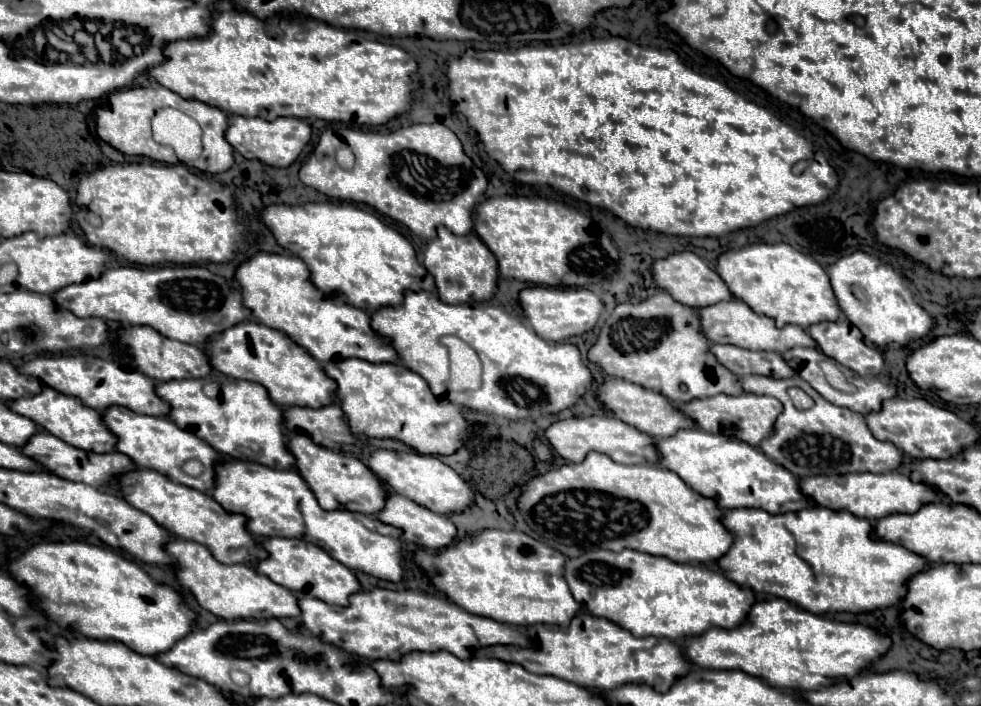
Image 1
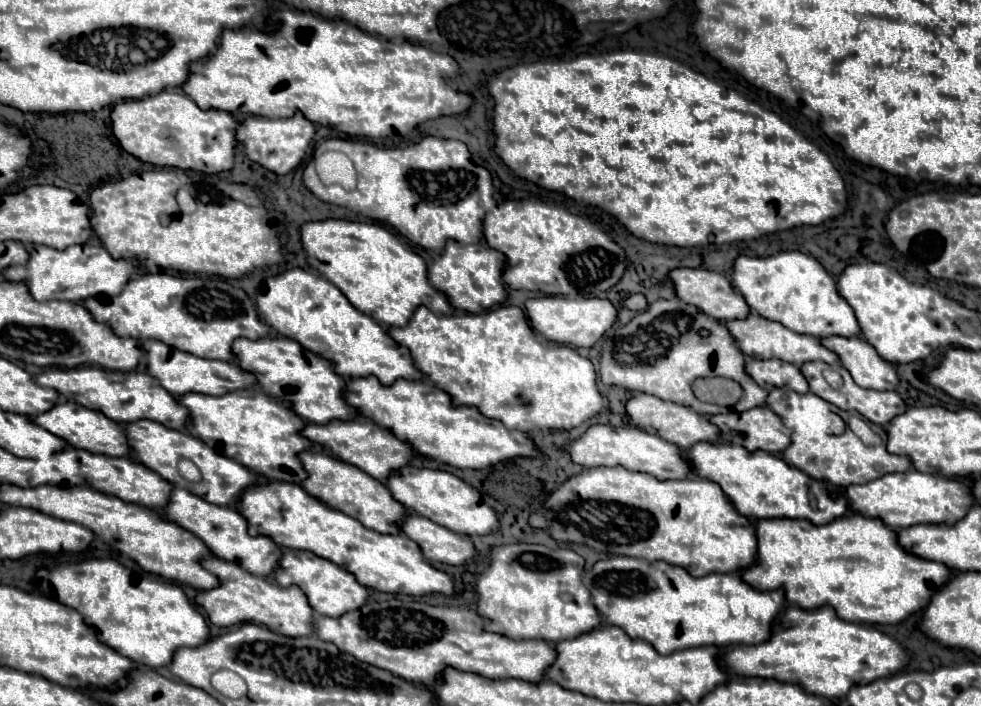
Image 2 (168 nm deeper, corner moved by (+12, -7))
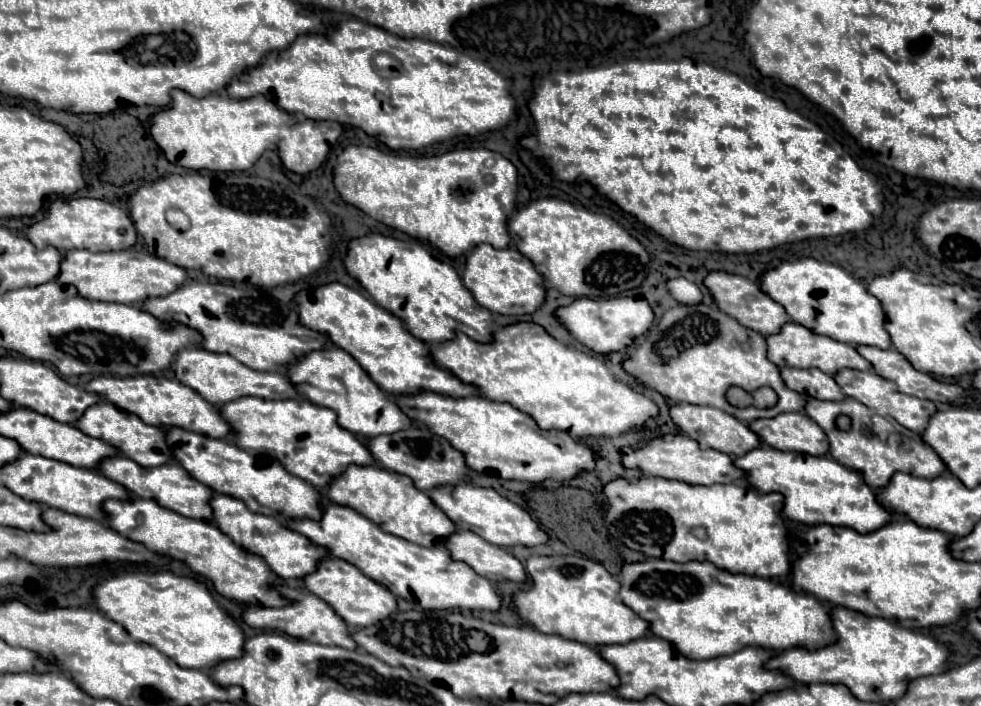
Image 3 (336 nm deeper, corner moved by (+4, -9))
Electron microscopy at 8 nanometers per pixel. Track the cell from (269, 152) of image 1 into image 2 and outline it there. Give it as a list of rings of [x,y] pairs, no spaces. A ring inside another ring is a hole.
[[[294,114],[292,118],[262,118],[262,116],[246,116],[242,118],[242,126],[236,132],[238,142],[244,146],[244,152],[250,160],[258,162],[260,166],[276,172],[276,174],[288,174],[294,170],[302,158],[306,156],[306,150],[316,134],[316,126],[304,118],[304,114]]]

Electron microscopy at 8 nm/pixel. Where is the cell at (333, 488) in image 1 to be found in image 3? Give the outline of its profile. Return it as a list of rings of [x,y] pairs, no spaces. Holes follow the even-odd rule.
[[[350,464],[348,470],[332,478],[332,482],[326,488],[326,494],[328,500],[354,508],[358,514],[378,524],[384,532],[390,532],[414,544],[440,546],[446,542],[448,534],[454,532],[454,524],[448,520],[448,516],[430,500],[426,492],[414,488],[408,476],[398,476],[376,464],[370,466]]]

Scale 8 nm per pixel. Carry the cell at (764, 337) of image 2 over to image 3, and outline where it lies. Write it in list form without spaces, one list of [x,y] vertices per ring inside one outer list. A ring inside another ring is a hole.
[[[786,322],[778,334],[766,336],[766,346],[768,346],[768,360],[774,362],[778,368],[784,366],[794,366],[794,368],[818,368],[826,374],[834,374],[840,368],[856,368],[856,370],[870,370],[870,364],[856,352],[854,346],[832,340],[828,336],[812,334],[808,328]]]

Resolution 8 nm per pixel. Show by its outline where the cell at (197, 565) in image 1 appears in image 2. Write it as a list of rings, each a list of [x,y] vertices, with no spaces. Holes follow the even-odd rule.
[[[210,558],[202,562],[206,570],[220,578],[220,586],[214,590],[204,590],[198,594],[198,604],[208,612],[210,622],[214,626],[234,626],[234,624],[262,624],[278,634],[286,634],[288,638],[310,636],[314,632],[316,616],[312,606],[308,604],[306,594],[298,586],[282,588],[274,580],[266,580],[242,570],[236,564],[230,564],[220,558]]]

